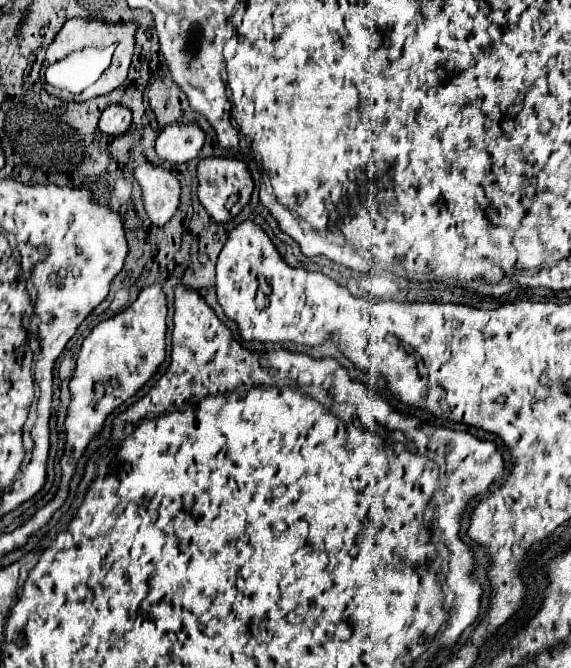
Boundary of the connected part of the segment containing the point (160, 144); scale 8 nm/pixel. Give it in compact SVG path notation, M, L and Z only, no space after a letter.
M174 123L162 129L156 139L156 153L160 161L170 165L180 165L194 159L204 145L204 133L198 125Z

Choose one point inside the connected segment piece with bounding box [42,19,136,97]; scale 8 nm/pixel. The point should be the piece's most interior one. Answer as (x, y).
(77, 34)

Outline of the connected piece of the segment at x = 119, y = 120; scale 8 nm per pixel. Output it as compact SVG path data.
M122 105L106 107L100 117L100 133L110 139L126 135L130 131L130 125L132 125L132 115Z

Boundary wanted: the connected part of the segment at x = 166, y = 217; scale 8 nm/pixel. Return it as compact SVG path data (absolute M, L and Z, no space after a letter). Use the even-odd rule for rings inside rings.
M150 163L140 165L134 171L134 177L142 191L142 205L150 225L162 227L170 221L178 207L180 183L172 171L154 167Z

